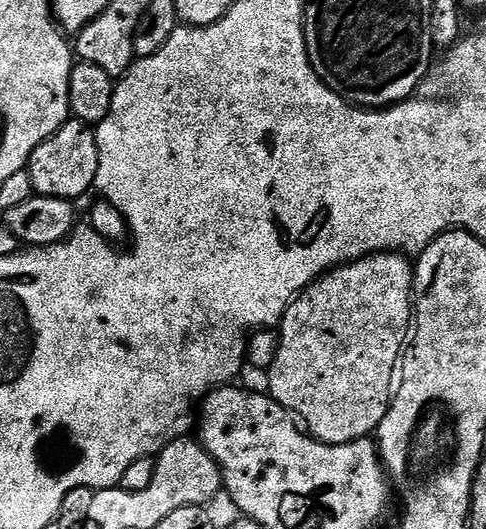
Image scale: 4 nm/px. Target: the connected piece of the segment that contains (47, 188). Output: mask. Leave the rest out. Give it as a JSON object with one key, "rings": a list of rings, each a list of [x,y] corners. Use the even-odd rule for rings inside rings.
{"rings":[[[69,119],[50,139],[32,152],[27,163],[32,188],[42,197],[75,199],[93,188],[98,172],[98,143],[95,132],[83,121]]]}

